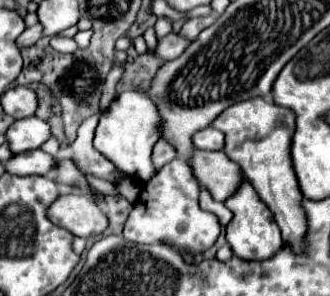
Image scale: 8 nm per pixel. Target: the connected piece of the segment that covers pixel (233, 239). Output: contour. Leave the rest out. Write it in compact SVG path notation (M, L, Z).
M247 181L239 187L239 191L233 197L225 201L225 205L233 211L233 219L227 225L227 241L237 257L245 261L265 261L265 259L271 259L277 251L281 251L283 239L273 219L273 213L269 211L269 207L265 207L257 191Z

